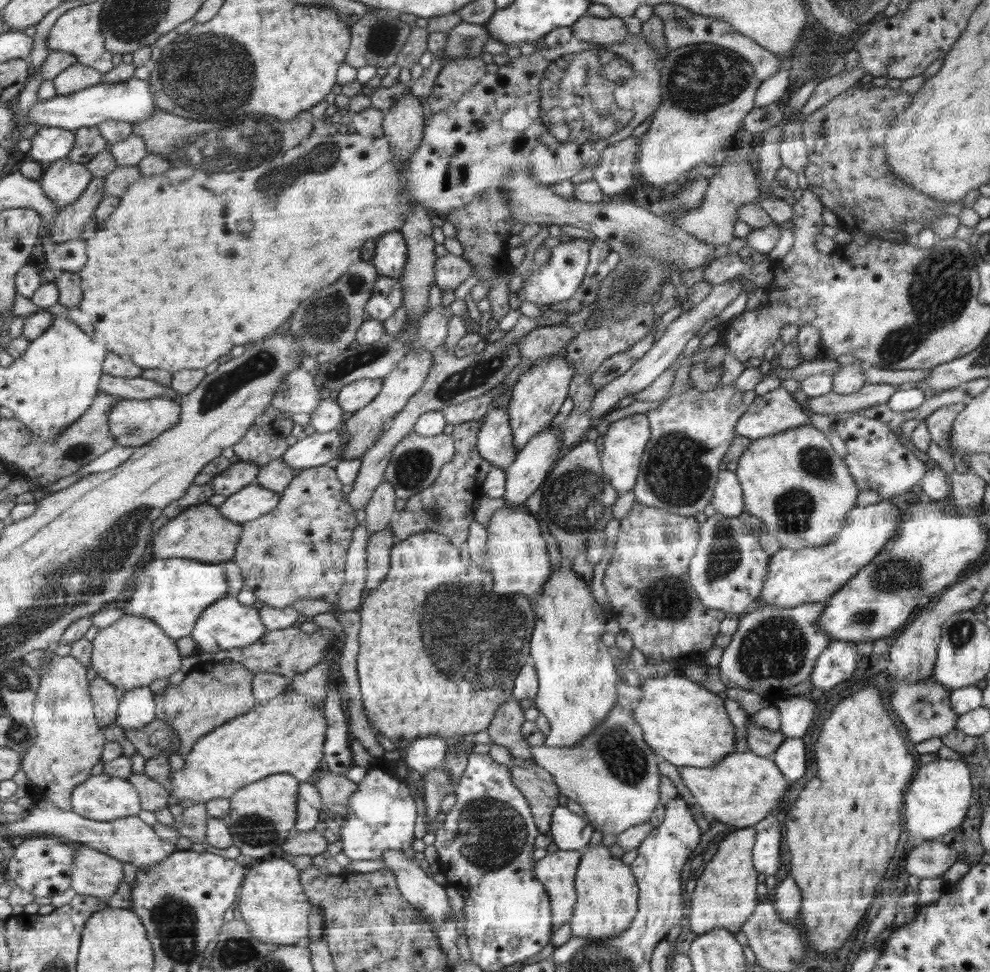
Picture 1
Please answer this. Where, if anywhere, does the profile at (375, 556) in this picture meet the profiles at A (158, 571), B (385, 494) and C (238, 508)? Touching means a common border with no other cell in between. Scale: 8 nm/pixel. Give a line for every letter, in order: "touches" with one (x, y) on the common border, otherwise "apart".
A: apart
B: touches (380, 529)
C: apart

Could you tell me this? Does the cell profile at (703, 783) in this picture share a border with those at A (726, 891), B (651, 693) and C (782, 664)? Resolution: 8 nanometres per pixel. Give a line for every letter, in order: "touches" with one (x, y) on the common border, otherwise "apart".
A: touches (745, 826)
B: touches (708, 767)
C: apart

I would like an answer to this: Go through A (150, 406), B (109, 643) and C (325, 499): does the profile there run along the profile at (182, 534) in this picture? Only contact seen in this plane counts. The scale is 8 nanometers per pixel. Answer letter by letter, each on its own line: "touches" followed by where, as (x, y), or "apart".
A: apart
B: apart
C: touches (239, 540)

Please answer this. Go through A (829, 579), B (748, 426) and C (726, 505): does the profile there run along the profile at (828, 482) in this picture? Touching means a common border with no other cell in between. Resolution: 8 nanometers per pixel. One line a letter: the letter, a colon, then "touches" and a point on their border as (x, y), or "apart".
A: touches (824, 544)
B: touches (782, 430)
C: touches (738, 479)

